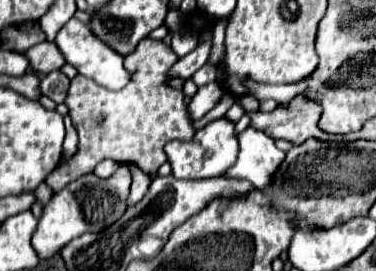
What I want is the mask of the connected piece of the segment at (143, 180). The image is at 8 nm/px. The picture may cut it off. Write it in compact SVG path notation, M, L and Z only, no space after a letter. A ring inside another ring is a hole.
M122 163L122 165L128 167L128 171L132 173L132 179L134 179L132 181L132 191L130 191L130 205L132 205L132 203L140 201L146 195L148 187L150 187L150 181L152 181L152 175L144 173L142 169L132 165L132 163Z

